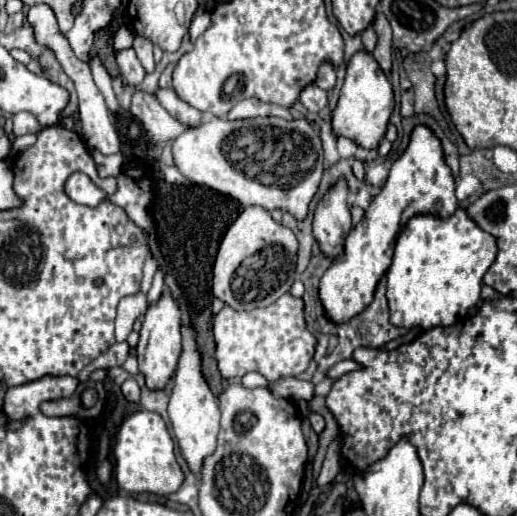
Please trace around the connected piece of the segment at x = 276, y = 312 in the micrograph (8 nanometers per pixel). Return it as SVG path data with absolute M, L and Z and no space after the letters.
M285 293L281 299L277 299L275 303L267 307L251 309L251 311L235 311L225 305L213 318L213 335L215 345L217 345L215 357L219 363L219 371L225 379L241 379L243 375L251 371L261 373L269 383L281 377L297 377L299 373L307 369L315 353L315 337L305 327L303 299L295 299L291 293Z

